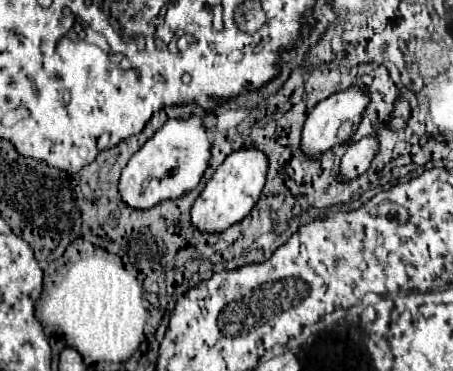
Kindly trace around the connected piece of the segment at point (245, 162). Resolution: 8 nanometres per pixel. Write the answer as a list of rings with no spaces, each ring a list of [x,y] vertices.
[[[243,148],[227,156],[191,208],[193,228],[205,234],[217,234],[241,222],[259,200],[259,194],[265,186],[265,170],[267,170],[267,158],[257,148]]]

